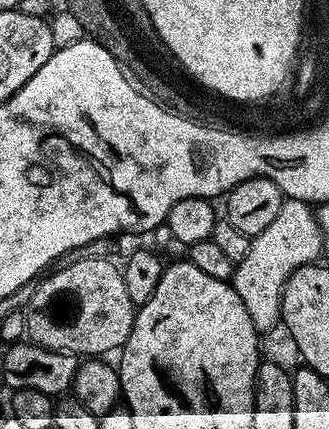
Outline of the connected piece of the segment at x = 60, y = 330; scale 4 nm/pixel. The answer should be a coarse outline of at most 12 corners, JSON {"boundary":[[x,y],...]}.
{"boundary":[[107,258],[53,269],[27,304],[27,337],[104,356],[136,319]]}

